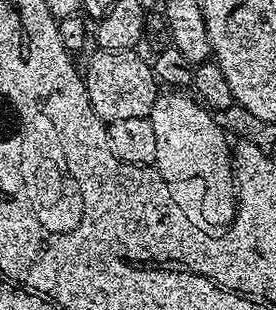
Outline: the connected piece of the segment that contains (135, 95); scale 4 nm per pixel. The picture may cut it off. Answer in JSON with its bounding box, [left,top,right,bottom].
[84,50,159,123]

